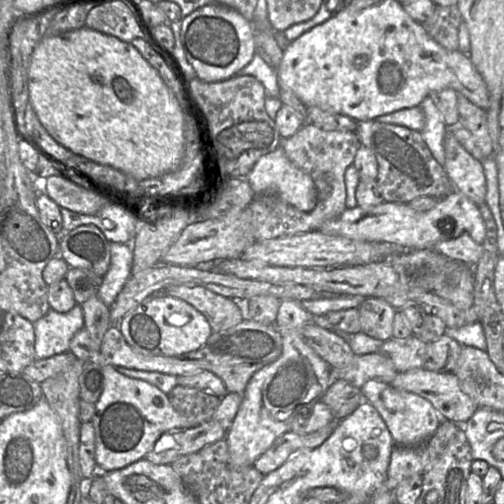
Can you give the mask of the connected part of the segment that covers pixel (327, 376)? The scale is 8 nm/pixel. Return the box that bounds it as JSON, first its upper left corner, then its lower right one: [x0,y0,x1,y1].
[226,299,333,470]

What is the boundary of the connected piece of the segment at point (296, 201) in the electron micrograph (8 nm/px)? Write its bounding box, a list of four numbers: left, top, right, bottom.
[246,144,317,212]

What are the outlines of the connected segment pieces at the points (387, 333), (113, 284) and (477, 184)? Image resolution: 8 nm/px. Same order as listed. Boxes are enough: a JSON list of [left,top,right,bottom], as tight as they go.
[[357,297,396,341],[97,242,133,308],[444,126,486,205]]

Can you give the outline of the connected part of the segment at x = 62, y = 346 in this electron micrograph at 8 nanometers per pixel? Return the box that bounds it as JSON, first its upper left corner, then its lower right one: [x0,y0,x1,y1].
[34,304,84,359]

